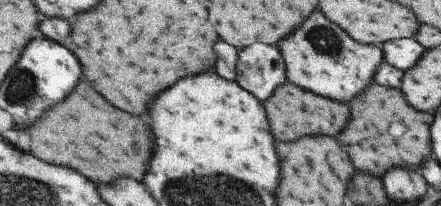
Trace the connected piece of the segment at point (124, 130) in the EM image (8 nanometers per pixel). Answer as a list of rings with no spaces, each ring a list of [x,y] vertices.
[[[84,79],[78,85],[74,85],[74,89],[70,89],[70,93],[50,111],[46,111],[38,121],[34,121],[28,127],[22,127],[21,130],[28,133],[29,153],[35,158],[50,165],[64,166],[79,172],[93,183],[112,183],[118,177],[130,177],[141,182],[146,173],[146,165],[152,157],[150,127],[140,117],[110,107],[110,103],[106,103],[98,93],[94,93],[94,89],[90,89],[90,85]]]

